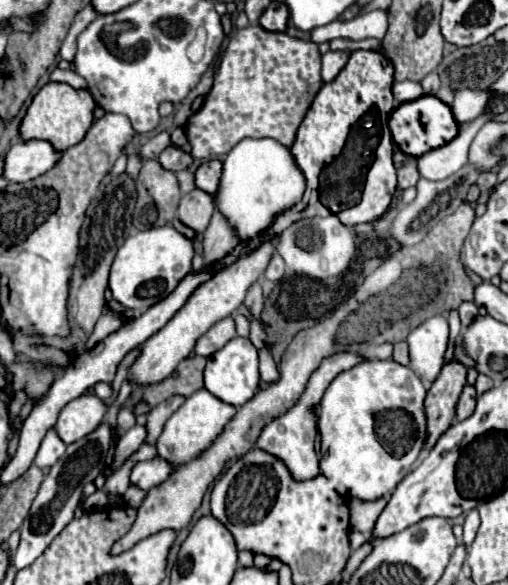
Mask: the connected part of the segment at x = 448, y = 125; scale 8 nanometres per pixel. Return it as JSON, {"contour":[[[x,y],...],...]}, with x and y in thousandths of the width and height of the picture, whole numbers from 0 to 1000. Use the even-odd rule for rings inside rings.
{"contour":[[[827,164],[815,174],[799,174],[787,178],[787,185],[780,185],[768,198],[768,222],[772,222],[772,236],[776,243],[787,250],[791,260],[799,260],[803,267],[831,267],[843,256],[866,253],[878,243],[894,239],[902,232],[902,209],[886,188],[882,178],[874,178],[870,171],[862,171],[858,164]]]}

